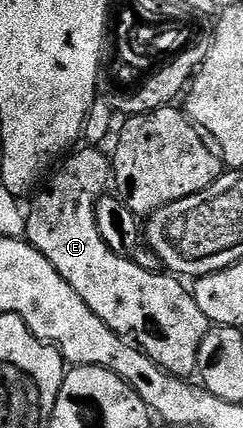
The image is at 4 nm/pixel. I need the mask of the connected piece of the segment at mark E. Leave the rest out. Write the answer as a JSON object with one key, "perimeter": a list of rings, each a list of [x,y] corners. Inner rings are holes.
{"perimeter":[[[95,146],[72,151],[46,181],[47,189],[45,184],[30,201],[25,239],[53,262],[57,274],[81,294],[85,306],[89,306],[105,326],[134,342],[172,376],[194,377],[209,322],[182,279],[163,272],[141,270],[134,259],[118,256],[106,245],[98,230],[95,204],[108,191],[107,183],[110,185],[112,180],[113,164],[108,153],[106,156]]]}

